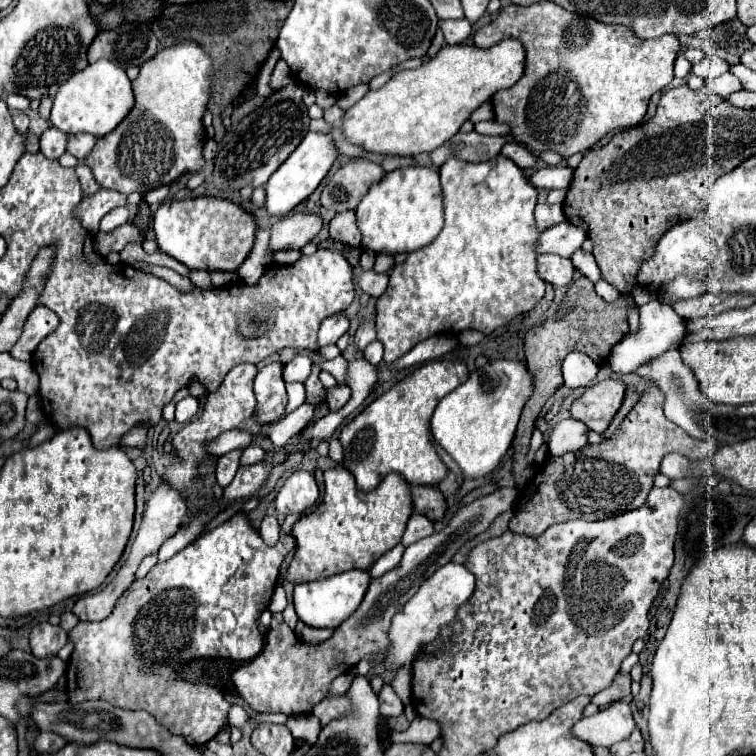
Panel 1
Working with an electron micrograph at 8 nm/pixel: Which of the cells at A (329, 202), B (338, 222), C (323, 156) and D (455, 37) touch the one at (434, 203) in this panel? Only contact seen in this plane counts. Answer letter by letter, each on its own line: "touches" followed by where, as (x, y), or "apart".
A: touches (369, 189)
B: touches (358, 228)
C: apart
D: apart

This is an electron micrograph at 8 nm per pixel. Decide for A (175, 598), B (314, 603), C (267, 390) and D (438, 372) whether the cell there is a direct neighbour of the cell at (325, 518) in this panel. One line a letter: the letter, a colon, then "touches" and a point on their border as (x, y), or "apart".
A: touches (294, 539)
B: touches (331, 575)
C: apart
D: touches (379, 483)

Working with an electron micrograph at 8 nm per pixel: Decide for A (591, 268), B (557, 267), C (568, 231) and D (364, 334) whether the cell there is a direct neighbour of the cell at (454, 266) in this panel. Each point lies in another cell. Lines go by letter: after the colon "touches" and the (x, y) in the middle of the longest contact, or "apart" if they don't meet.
A: apart
B: touches (537, 271)
C: touches (536, 244)
D: touches (375, 329)

